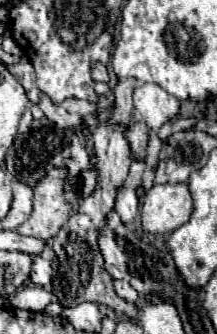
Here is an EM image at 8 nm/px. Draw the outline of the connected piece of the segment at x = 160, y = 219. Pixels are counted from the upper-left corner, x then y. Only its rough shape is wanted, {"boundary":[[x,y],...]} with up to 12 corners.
{"boundary":[[187,183],[147,191],[141,223],[149,233],[173,233],[189,221]]}

